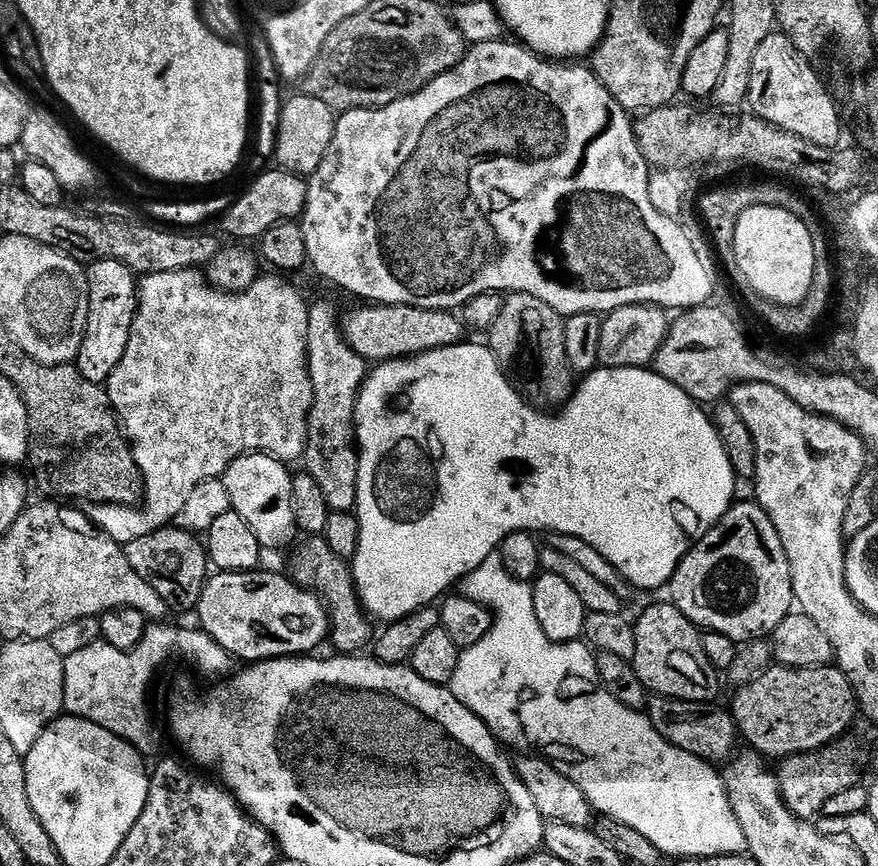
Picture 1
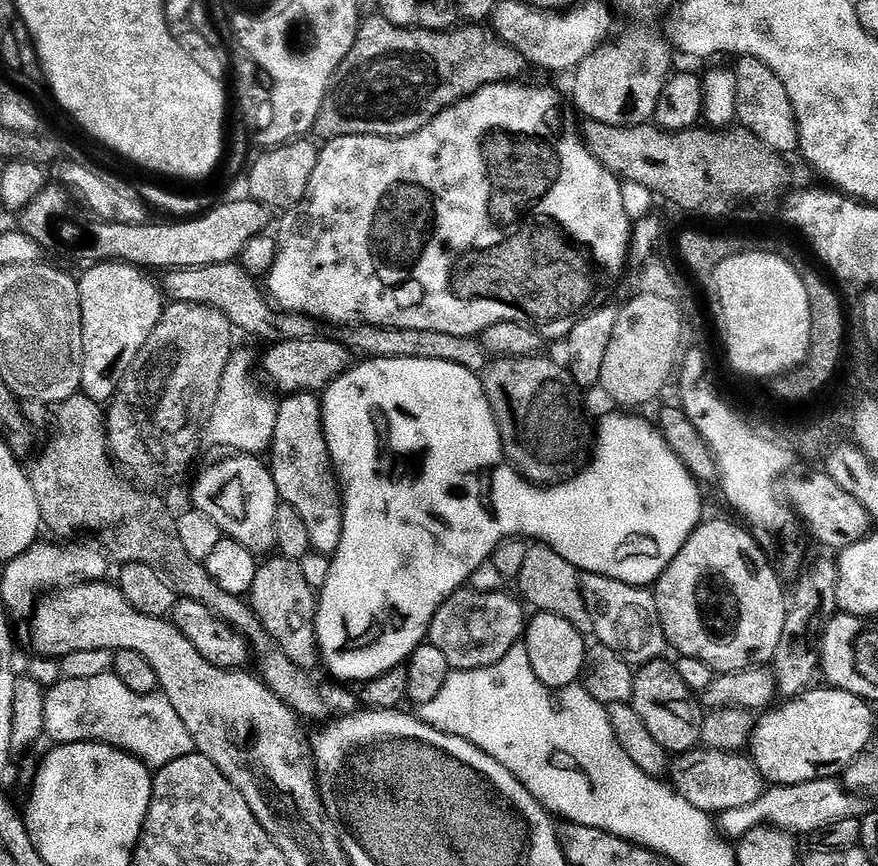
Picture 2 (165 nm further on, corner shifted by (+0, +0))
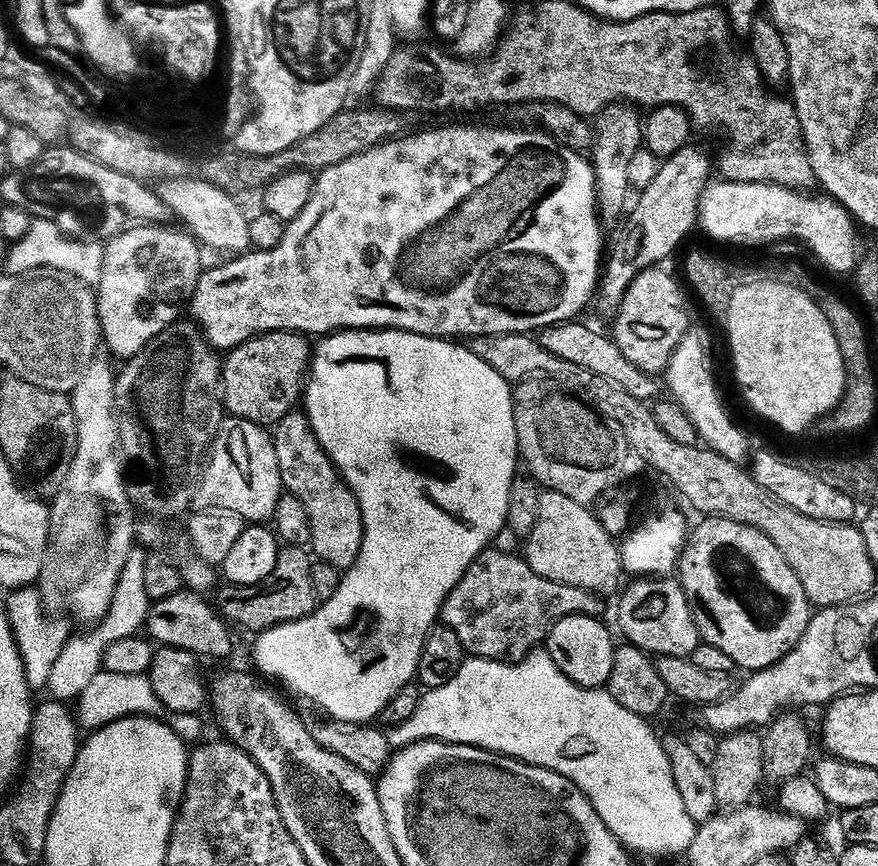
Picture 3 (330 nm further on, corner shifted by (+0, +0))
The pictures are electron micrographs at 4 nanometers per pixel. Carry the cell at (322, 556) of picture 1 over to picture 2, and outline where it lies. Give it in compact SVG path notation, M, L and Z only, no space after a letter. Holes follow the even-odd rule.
M279 558L280 560L268 560L259 565L257 576L252 583L250 593L250 603L253 610L259 616L259 623L264 624L265 633L269 637L280 636L280 640L284 640L284 644L292 644L292 652L296 652L296 656L300 656L300 660L304 660L304 656L308 656L308 652L312 652L312 648L308 648L308 635L314 632L313 625L302 624L300 620L308 620L312 616L312 611L317 611L318 600L314 597L314 590L307 584L306 578L300 570L299 563L290 558ZM275 571L282 572L280 578L268 578L266 575Z

